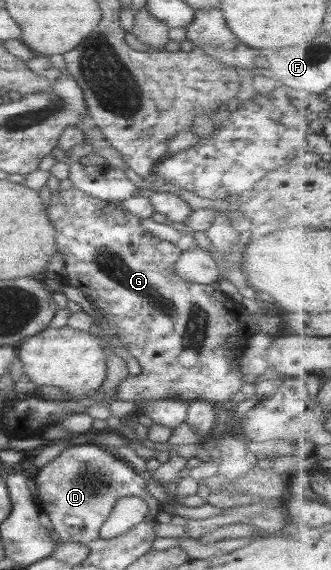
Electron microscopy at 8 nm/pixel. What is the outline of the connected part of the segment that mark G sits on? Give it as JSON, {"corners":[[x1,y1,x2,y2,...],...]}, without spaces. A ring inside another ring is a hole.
{"corners":[[72,186,64,190,54,187,45,210,56,229,56,251,64,256,62,285,80,290,88,301,92,301,96,312,106,319,108,332,118,339,116,344,140,365,140,374,128,375,117,388,117,400,138,405,160,399,214,403,238,398,238,389,245,383,238,360,246,347,240,345,246,345,246,339,237,339,236,336,243,331,244,324,252,328,250,335,261,332,272,338,280,336,282,321,276,310,270,314,244,317,240,305,221,293,215,282,190,286,178,278,174,274,174,263,181,251,173,243,146,231,141,226,141,219,123,210,120,203,90,197],[228,349,234,350,236,356,231,362,224,358]]}

